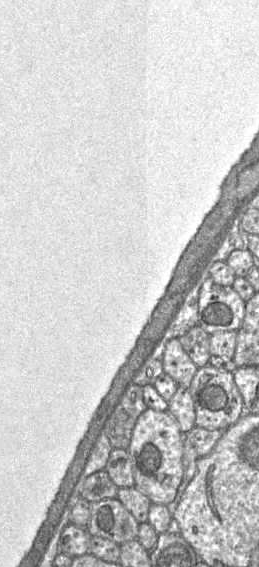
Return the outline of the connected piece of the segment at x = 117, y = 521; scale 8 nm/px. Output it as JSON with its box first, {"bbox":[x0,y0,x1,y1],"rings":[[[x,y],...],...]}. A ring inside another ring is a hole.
{"bbox":[87,498,139,545],"rings":[[[116,498],[90,502],[87,532],[122,545],[138,538],[139,523]]]}

